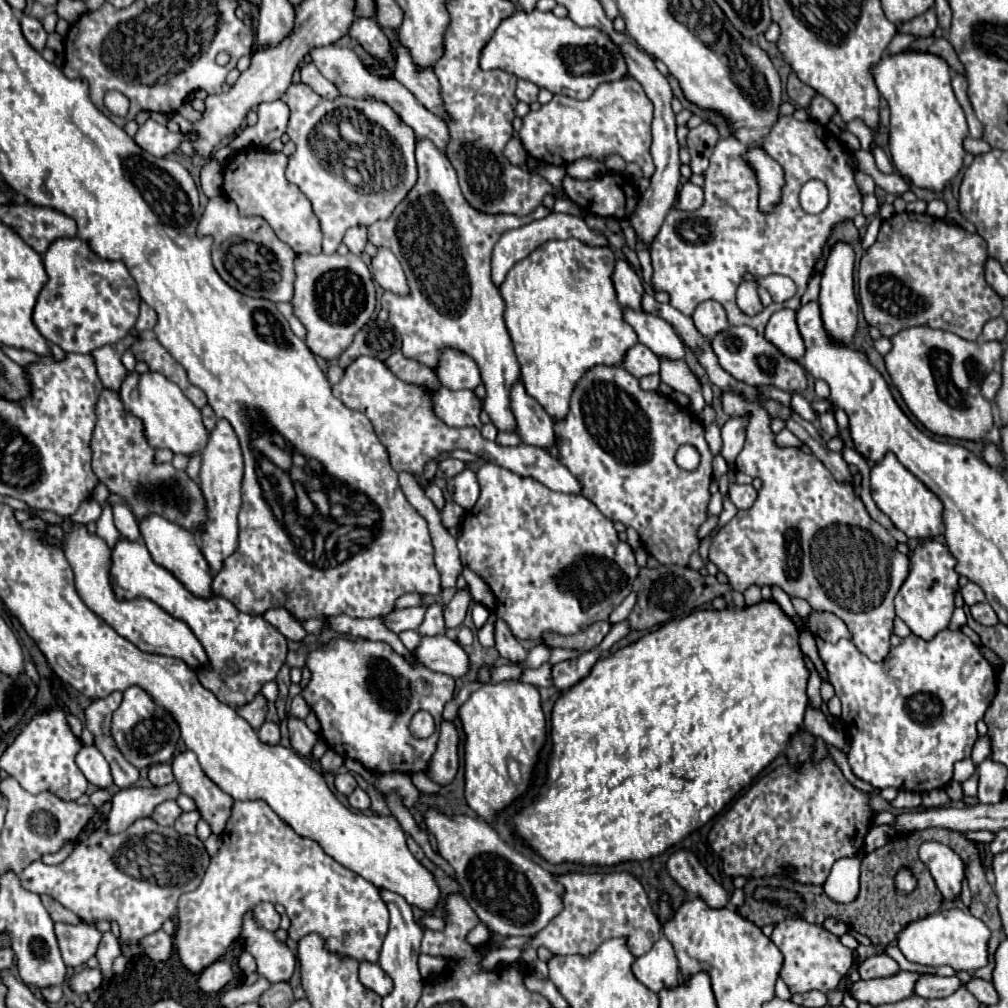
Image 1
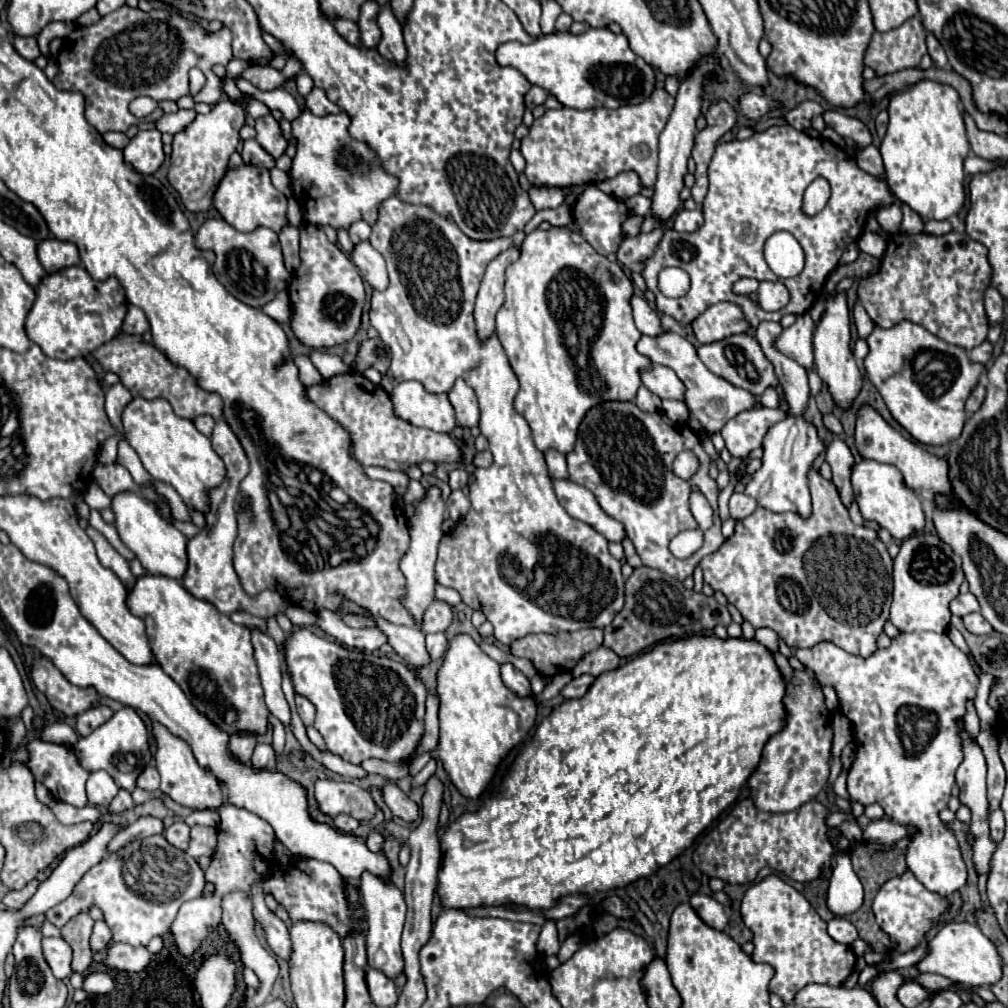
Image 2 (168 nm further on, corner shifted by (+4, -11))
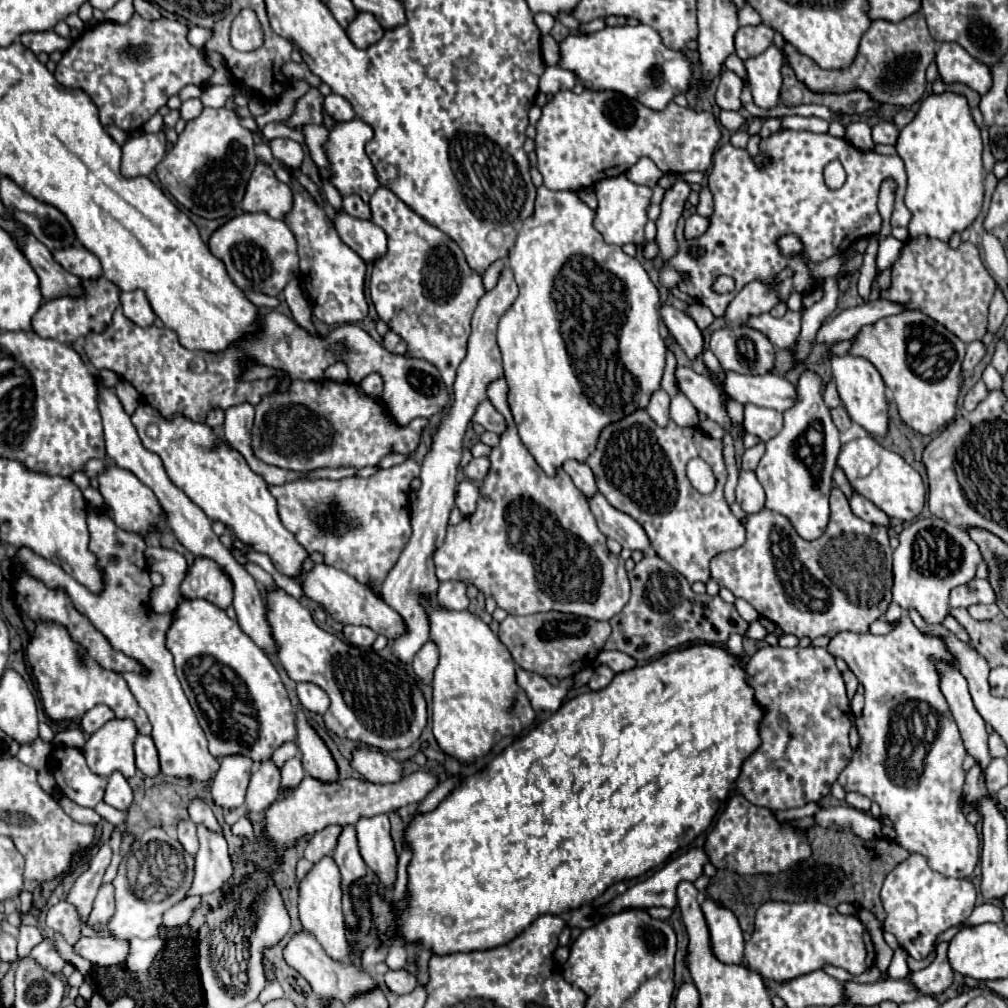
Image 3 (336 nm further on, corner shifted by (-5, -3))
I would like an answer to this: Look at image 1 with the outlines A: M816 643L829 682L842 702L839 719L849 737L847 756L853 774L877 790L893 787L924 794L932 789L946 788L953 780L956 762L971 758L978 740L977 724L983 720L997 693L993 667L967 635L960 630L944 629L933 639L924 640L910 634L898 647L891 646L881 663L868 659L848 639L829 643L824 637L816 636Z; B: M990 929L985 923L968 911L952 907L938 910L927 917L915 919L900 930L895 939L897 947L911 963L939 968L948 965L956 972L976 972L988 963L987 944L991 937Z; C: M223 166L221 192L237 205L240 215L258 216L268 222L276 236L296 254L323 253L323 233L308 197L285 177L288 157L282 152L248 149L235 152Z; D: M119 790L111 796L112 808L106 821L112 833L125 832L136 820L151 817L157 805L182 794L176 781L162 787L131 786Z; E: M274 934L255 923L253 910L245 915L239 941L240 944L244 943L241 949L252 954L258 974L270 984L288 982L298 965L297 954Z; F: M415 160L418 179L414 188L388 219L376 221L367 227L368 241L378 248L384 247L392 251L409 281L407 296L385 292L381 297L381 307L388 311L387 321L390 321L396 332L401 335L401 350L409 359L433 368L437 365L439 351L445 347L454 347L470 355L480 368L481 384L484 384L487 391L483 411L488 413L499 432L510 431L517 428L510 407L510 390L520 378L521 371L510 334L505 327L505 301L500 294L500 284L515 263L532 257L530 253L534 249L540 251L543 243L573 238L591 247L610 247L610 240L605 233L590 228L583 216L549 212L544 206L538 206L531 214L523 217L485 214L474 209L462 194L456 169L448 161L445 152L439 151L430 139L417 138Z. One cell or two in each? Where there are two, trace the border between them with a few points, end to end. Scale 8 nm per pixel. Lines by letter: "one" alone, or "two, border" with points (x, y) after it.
A: one
B: one
C: one
D: one
E: one
F: two, border (549, 212), (539, 219), (506, 230), (495, 242), (490, 272), (491, 280), (498, 286)

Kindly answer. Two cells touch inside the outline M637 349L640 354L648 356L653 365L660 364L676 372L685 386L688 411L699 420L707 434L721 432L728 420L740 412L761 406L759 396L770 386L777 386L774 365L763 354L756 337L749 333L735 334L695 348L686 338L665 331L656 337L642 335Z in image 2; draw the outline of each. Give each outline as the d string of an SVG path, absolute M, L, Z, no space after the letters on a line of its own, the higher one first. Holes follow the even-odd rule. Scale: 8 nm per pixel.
M665 331L664 334L656 337L642 335L640 341L637 342L637 349L640 354L648 356L653 365L660 364L676 372L676 376L682 380L685 386L685 404L688 411L692 417L699 420L707 434L721 432L728 420L740 412L747 412L747 410L761 406L760 397L744 388L734 386L725 378L720 378L708 370L698 358L697 348L692 346L686 338L682 338L674 332Z
M749 333L728 336L724 340L718 340L718 342L712 342L711 344L701 344L697 348L697 353L704 366L716 376L725 378L734 386L744 388L755 396L761 396L770 386L777 386L774 365L763 354L756 337L750 336Z

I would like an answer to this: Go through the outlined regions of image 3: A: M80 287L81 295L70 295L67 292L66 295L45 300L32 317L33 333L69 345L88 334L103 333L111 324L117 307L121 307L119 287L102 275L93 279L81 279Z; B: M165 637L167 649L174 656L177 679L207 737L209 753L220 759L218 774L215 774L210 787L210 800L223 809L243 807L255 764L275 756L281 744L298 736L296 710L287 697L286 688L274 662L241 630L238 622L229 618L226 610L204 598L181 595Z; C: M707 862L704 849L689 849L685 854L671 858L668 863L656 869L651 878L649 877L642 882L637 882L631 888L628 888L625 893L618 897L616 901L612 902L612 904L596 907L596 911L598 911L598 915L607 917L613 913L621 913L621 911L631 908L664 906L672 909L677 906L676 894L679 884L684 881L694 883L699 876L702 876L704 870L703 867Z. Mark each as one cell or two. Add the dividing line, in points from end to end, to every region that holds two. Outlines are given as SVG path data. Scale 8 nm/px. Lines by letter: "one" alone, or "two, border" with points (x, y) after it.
A: one
B: two, border (220, 759), (224, 755), (243, 753), (255, 763)
C: one

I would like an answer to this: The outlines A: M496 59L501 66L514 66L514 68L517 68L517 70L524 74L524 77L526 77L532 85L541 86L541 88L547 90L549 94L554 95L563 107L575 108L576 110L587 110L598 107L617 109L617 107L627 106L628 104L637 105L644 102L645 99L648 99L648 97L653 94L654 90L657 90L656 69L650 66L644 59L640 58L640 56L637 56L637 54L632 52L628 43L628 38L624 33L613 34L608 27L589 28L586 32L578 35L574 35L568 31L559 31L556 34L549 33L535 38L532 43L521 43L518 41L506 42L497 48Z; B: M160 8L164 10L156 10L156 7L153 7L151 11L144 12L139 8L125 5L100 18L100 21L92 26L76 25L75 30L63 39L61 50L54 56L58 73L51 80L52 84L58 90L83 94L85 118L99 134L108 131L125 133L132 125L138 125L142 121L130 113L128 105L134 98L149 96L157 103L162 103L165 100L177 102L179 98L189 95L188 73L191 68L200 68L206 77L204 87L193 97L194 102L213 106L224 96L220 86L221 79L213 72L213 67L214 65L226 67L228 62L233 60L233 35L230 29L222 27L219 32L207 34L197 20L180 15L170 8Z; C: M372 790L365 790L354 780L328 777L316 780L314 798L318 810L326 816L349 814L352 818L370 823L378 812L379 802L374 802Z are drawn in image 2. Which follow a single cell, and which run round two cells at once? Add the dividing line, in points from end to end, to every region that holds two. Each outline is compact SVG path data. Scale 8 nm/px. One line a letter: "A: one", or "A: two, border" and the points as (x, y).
A: one
B: one
C: one

